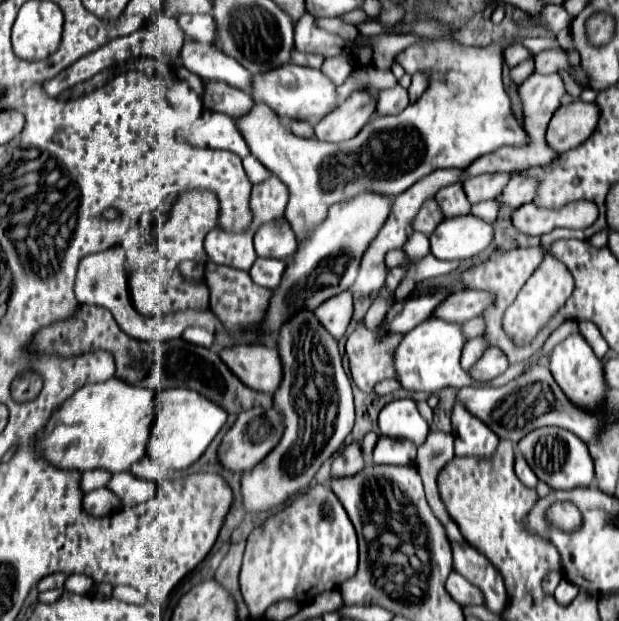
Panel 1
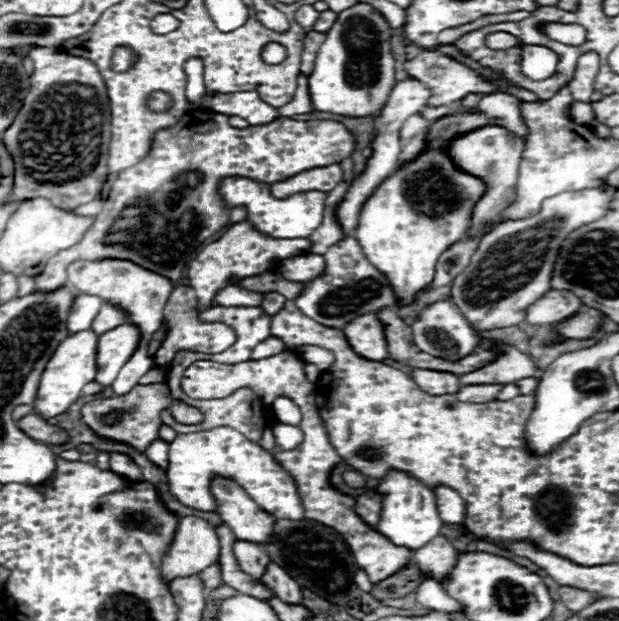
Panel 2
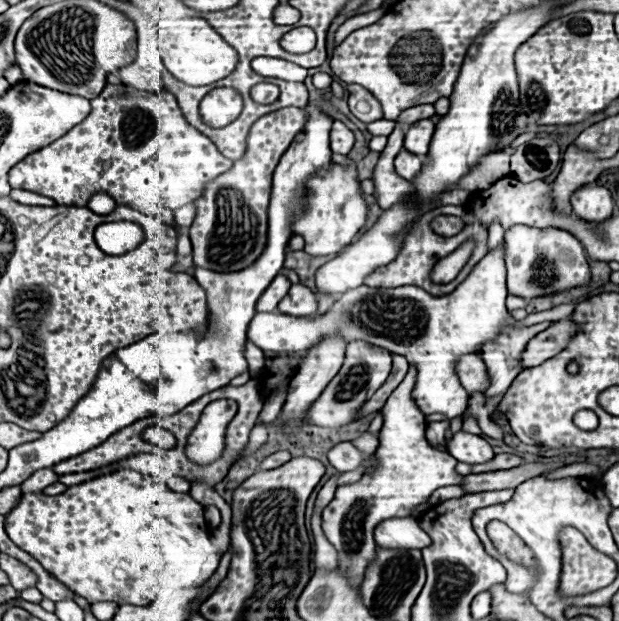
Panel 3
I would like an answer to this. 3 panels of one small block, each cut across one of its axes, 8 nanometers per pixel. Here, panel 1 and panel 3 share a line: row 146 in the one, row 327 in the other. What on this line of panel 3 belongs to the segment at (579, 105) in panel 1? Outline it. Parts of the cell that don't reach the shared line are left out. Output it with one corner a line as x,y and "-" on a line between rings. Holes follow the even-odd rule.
570,318
554,322
552,328
540,332
532,342
528,342
526,350
522,352
522,370
534,368
548,358
562,352
568,344
568,340
576,334
576,324
572,324

